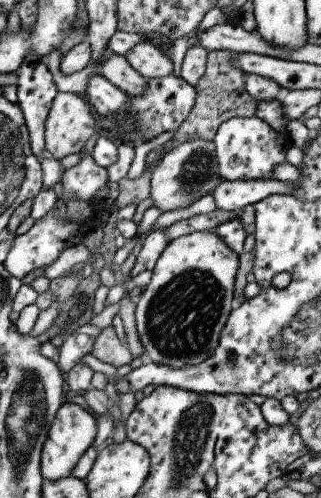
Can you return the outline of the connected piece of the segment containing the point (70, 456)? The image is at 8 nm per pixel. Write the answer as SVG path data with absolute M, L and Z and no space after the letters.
M64 402L57 410L55 419L48 429L40 459L41 475L48 480L71 476L79 458L92 446L97 435L97 423L93 413L73 402Z

